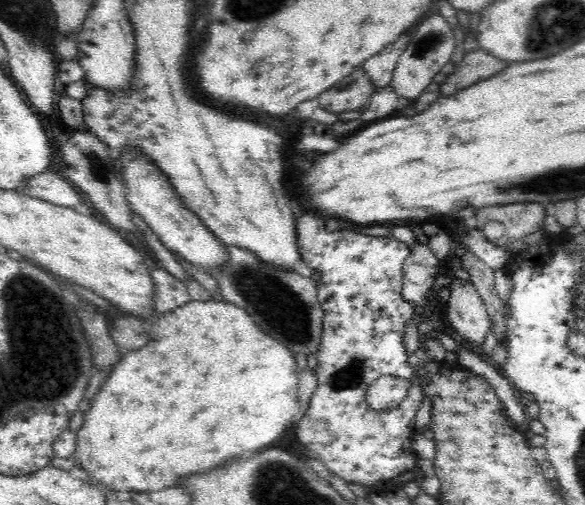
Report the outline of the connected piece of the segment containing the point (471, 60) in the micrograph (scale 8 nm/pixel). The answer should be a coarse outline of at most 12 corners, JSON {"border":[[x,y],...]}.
{"border":[[483,48],[472,50],[441,84],[453,95],[487,79],[507,63]]}

